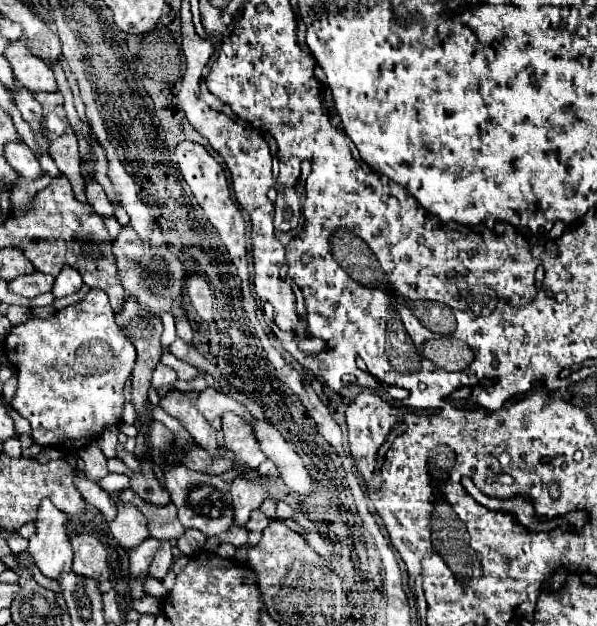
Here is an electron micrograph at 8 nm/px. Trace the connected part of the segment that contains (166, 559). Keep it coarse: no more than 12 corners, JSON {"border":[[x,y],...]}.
{"border":[[162,542],[162,550],[154,556],[148,576],[164,580],[172,568],[170,542]]}

